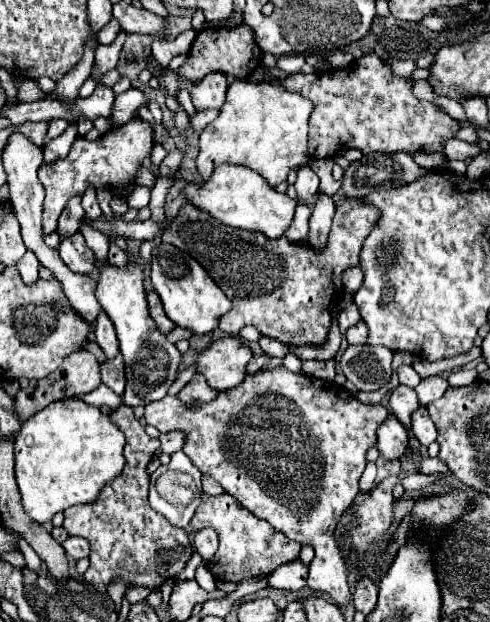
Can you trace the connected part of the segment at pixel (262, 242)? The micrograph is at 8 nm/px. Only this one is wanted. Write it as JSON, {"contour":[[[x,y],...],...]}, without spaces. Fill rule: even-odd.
{"contour":[[[345,198],[337,204],[329,240],[323,250],[297,246],[285,236],[277,238],[273,248],[267,236],[225,226],[205,210],[187,204],[165,230],[163,242],[189,252],[233,302],[233,308],[221,318],[219,330],[237,336],[243,326],[251,324],[263,336],[275,338],[287,346],[319,346],[327,338],[331,312],[343,298],[341,274],[345,268],[359,264],[361,244],[377,218],[379,210],[375,206]]]}

